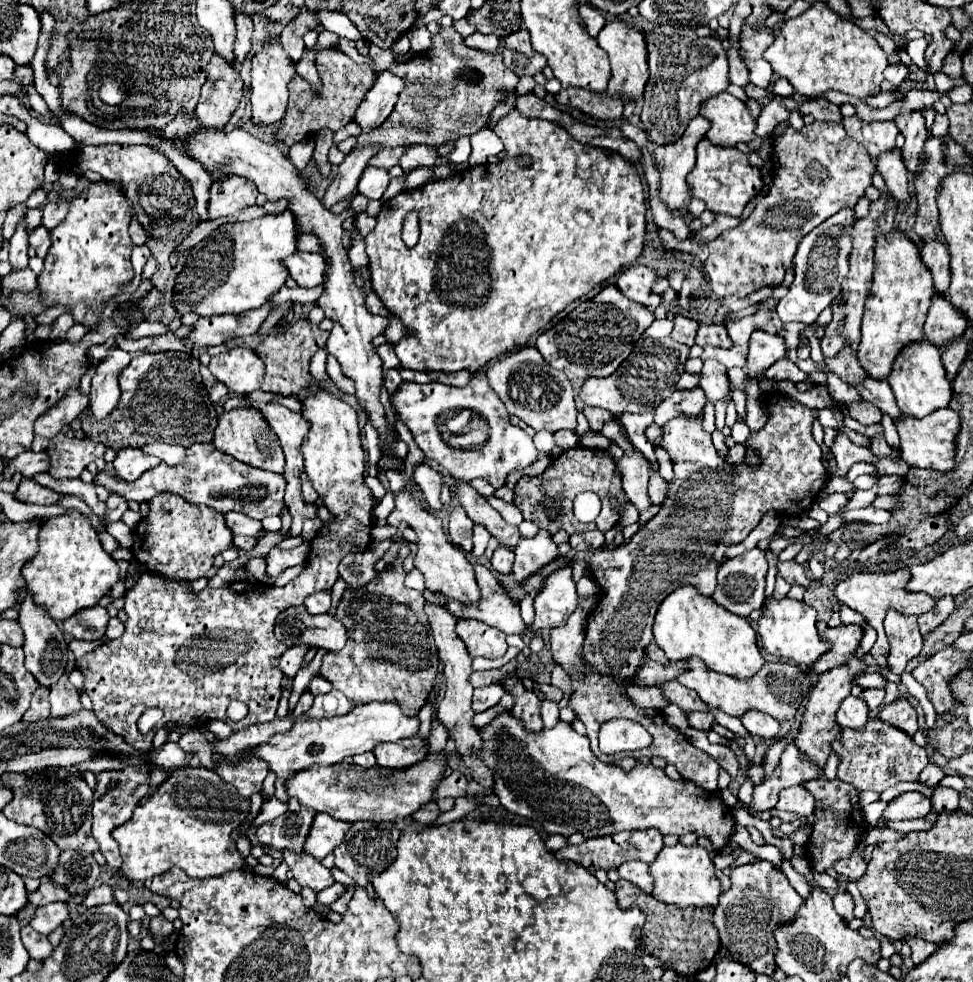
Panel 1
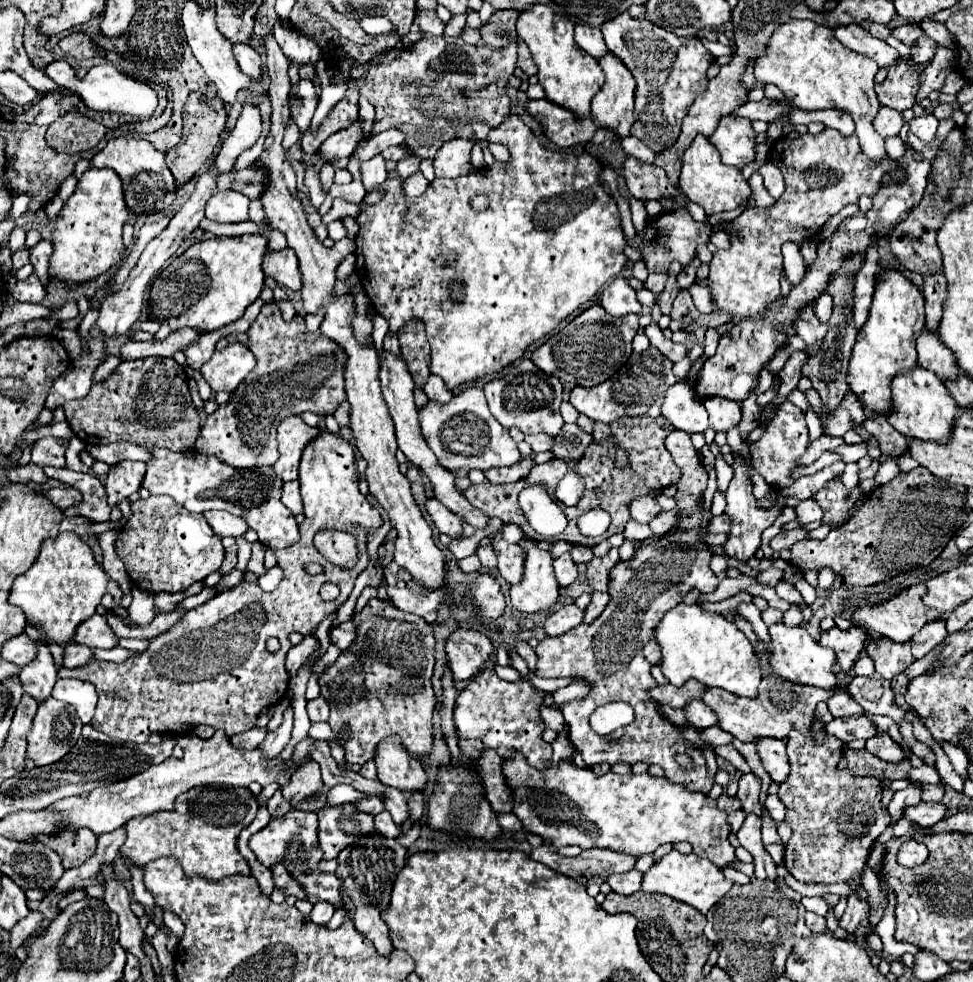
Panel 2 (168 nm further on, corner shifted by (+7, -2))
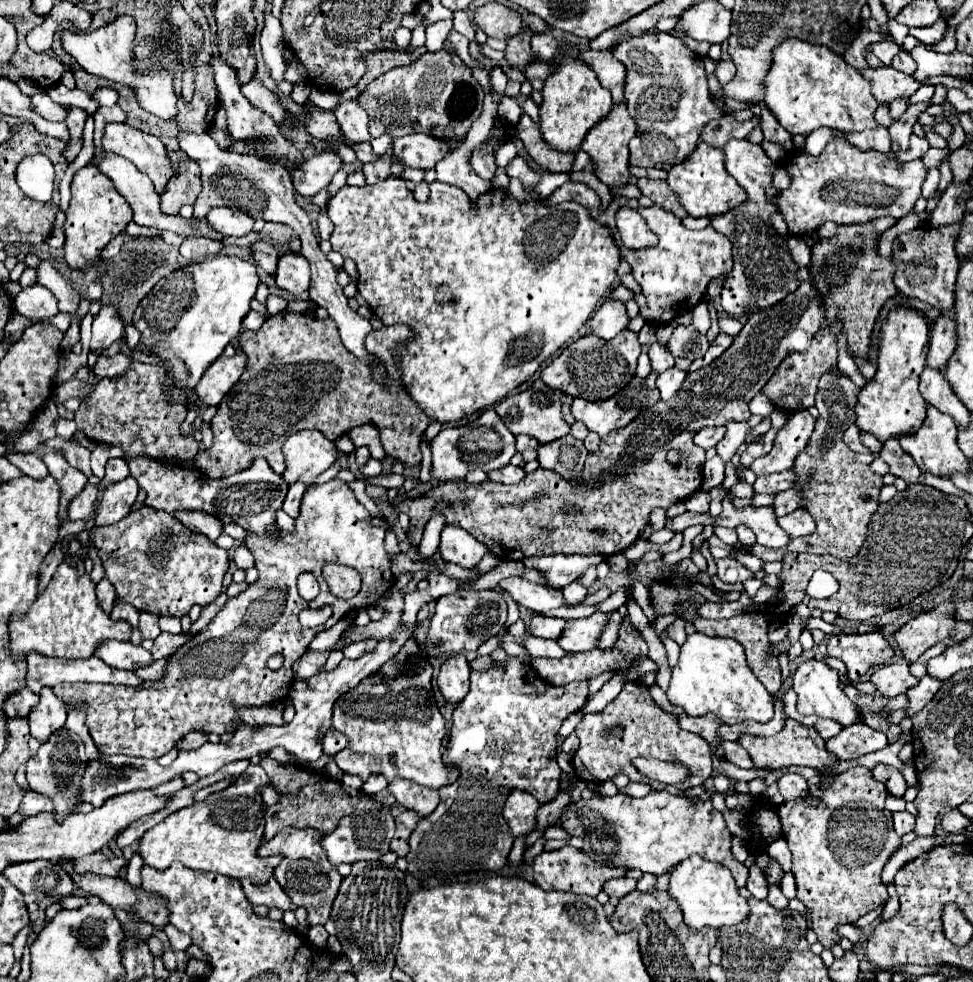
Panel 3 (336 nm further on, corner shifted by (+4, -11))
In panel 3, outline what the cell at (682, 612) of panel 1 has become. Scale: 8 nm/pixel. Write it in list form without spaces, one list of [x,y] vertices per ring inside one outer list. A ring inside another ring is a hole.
[[[702,632],[690,634],[680,646],[680,658],[672,668],[672,680],[666,694],[674,706],[684,708],[690,716],[712,712],[726,724],[744,720],[768,722],[774,714],[774,696],[748,668],[742,644],[732,638],[704,636]]]

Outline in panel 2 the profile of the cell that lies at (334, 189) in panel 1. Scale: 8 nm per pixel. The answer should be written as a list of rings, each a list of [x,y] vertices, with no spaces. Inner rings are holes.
[[[387,129],[383,133],[377,133],[373,135],[373,139],[365,141],[365,143],[359,143],[357,145],[357,151],[355,151],[355,157],[359,161],[367,161],[371,159],[373,155],[379,155],[383,149],[387,147],[393,147],[393,145],[403,145],[405,141],[405,133],[399,131],[399,129]]]

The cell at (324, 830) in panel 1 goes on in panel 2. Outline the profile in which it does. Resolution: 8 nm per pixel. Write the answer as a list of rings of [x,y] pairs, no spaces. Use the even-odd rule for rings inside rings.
[[[351,803],[339,807],[323,807],[319,813],[319,845],[325,859],[335,859],[339,851],[349,847],[349,835],[373,835],[373,815],[357,811]]]

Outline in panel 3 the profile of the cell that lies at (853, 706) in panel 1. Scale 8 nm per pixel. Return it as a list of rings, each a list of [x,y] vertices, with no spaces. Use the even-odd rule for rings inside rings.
[[[862,722],[842,728],[840,734],[826,742],[828,752],[832,752],[840,760],[856,760],[868,752],[882,750],[888,744],[886,734],[878,732]]]

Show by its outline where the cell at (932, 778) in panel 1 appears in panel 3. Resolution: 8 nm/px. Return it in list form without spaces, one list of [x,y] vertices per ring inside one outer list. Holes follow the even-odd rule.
[[[904,810],[904,812],[894,812],[894,830],[896,830],[896,834],[902,836],[902,834],[906,834],[906,832],[912,832],[914,820],[916,820],[916,818],[914,818],[908,810]]]

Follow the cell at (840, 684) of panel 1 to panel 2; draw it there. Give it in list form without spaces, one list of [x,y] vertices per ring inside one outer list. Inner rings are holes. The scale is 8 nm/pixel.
[[[815,721],[811,733],[815,739],[791,731],[787,741],[791,775],[777,793],[787,807],[785,823],[793,831],[785,845],[785,867],[803,883],[849,883],[861,879],[873,843],[891,823],[881,807],[883,787],[879,779],[853,777],[847,769],[837,769],[843,741],[829,735],[823,723]]]

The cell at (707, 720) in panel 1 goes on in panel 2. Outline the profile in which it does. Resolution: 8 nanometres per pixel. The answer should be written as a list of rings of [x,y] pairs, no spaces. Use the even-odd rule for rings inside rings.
[[[721,727],[703,729],[703,739],[711,741],[713,747],[717,747],[717,745],[731,745],[733,743],[733,737],[729,733],[725,733]]]

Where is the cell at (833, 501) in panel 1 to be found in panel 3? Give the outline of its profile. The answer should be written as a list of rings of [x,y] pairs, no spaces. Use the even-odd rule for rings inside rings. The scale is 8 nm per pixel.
[[[798,508],[782,518],[778,518],[778,524],[788,532],[790,538],[798,538],[798,536],[808,536],[812,532],[816,532],[816,520],[810,516],[808,510]]]

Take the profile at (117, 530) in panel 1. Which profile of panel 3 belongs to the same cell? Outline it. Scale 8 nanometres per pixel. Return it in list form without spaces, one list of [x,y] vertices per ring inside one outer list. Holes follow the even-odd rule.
[[[116,602],[114,608],[112,608],[112,616],[114,616],[114,618],[116,618],[116,616],[118,616],[118,618],[124,618],[124,620],[128,620],[132,626],[136,626],[140,612],[136,612],[136,608],[132,608],[128,602]]]

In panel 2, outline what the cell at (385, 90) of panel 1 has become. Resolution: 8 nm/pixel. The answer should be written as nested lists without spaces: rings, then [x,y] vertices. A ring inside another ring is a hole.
[[[355,121],[351,127],[347,129],[341,129],[337,133],[333,133],[331,137],[327,137],[321,147],[319,147],[319,157],[321,161],[325,163],[333,163],[335,159],[341,159],[341,157],[349,157],[357,143],[361,139],[361,121]]]

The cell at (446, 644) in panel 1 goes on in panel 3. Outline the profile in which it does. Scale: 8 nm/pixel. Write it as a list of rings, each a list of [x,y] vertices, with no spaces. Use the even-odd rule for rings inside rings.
[[[512,790],[512,792],[508,792],[502,816],[510,824],[512,834],[522,836],[522,834],[528,834],[534,830],[538,808],[540,808],[540,802],[536,798],[532,798],[530,792]]]

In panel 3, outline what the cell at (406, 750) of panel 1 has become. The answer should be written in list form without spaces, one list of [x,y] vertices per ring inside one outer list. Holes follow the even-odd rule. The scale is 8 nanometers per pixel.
[[[396,778],[394,782],[390,782],[388,790],[392,792],[392,796],[396,798],[396,802],[400,806],[416,810],[420,814],[420,818],[434,812],[438,806],[438,800],[440,800],[440,796],[434,788],[420,786],[420,784],[402,780],[402,778]]]

